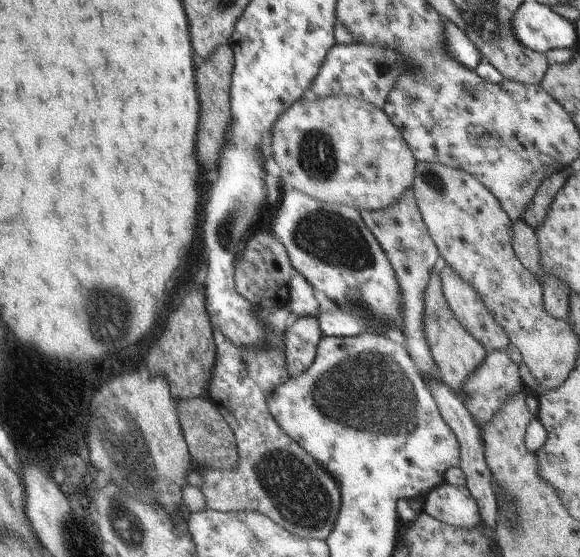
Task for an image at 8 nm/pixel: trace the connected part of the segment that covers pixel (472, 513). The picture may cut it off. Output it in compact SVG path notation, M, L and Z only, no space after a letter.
M446 483L429 490L428 494L423 496L423 511L437 517L439 521L456 527L482 526L478 506L466 486L459 487Z

